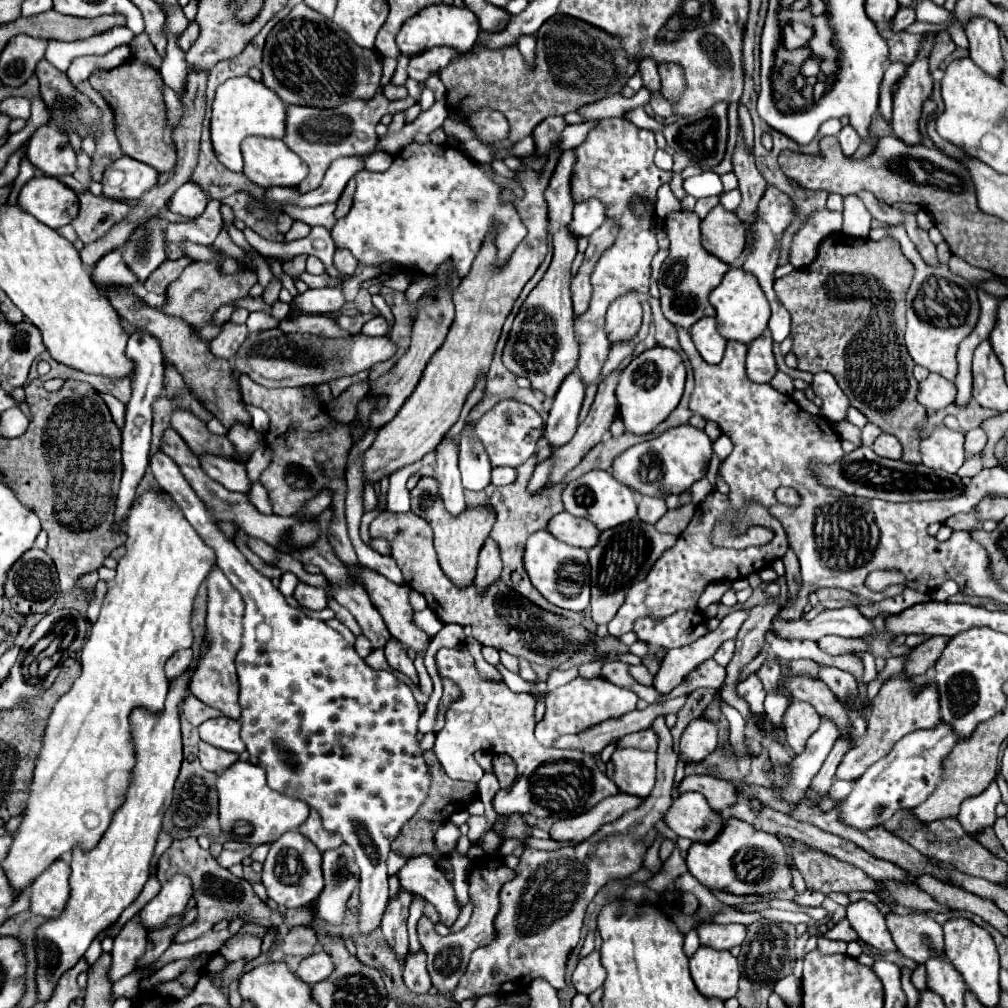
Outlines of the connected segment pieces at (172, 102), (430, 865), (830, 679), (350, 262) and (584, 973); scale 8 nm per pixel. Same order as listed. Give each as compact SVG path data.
M166 85L163 86L163 97L167 108L168 121L171 125L170 129L173 131L181 120L183 107L178 95Z
M421 855L411 858L399 870L399 882L405 890L419 894L427 902L431 902L437 908L443 924L451 926L457 920L459 904L455 892L439 870L435 856Z
M819 664L819 678L831 688L831 692L835 696L839 696L839 700L843 700L843 696L847 696L849 692L857 694L857 684L853 680L853 676L849 676L849 672L843 672L839 668L833 668L833 666L825 666L825 664Z
M337 250L335 252L335 268L343 274L353 274L357 268L357 260L347 252L347 250Z
M594 950L579 960L575 972L573 972L573 986L579 994L589 996L593 990L601 988L605 982L605 968L601 964L600 952Z

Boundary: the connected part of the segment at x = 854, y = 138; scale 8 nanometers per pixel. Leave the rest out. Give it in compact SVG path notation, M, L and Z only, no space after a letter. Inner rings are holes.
M847 124L847 126L843 126L843 128L841 128L841 132L839 132L839 142L841 142L843 152L845 152L847 156L851 156L851 154L859 148L861 138L857 136L857 132L853 132L853 126L851 126L851 124Z

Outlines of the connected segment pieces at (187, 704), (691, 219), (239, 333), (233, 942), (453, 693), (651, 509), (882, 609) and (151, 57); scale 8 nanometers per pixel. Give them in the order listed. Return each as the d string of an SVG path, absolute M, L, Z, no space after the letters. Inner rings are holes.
M189 694L189 698L183 702L183 714L185 714L185 718L187 718L193 726L199 726L199 724L203 724L203 722L209 720L209 718L221 716L219 710L215 710L215 708L211 708L211 706L207 706L207 704L203 704L201 700L197 700L197 698L191 696L191 694Z
M671 212L665 218L665 232L671 240L669 256L661 264L659 272L659 290L661 290L661 308L669 322L675 326L691 328L703 316L715 316L715 308L709 304L709 292L717 288L723 280L729 266L717 256L705 252L701 244L701 228L699 216L695 212Z
M223 324L223 330L221 334L209 344L213 356L217 358L225 358L225 360L233 360L233 356L237 354L239 346L243 344L245 340L245 326L233 326L233 324Z
M235 934L219 948L219 952L225 956L225 960L253 960L261 954L261 938L253 934Z
M443 680L443 698L439 702L439 714L437 714L437 724L435 724L435 732L439 732L443 728L443 720L445 720L445 710L449 708L449 704L459 696L459 688L449 682L449 680Z
M653 496L637 498L637 508L639 508L639 518L649 524L655 524L667 512L665 498L653 498Z
M905 592L905 594L899 594L899 596L895 596L895 598L887 598L885 602L879 602L879 604L871 604L871 606L861 606L861 612L867 616L867 618L871 618L871 616L875 616L875 614L899 614L899 612L903 612L905 608L909 608L909 606L913 606L913 604L917 604L917 602L929 602L931 600L931 596L929 594L923 594L923 596L919 596L917 592Z
M141 32L139 36L133 38L133 42L131 42L131 52L133 52L133 56L137 56L139 60L143 60L143 62L147 62L149 66L153 66L155 70L159 70L161 58L159 58L159 54L155 52L155 46L153 46L153 42L151 42L151 38L149 38L147 32Z

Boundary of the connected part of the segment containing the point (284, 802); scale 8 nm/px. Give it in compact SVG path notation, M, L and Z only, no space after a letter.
M243 760L235 762L217 778L217 794L221 830L251 846L275 842L285 832L297 830L309 816L309 806L305 802L271 790L265 782L265 770Z

